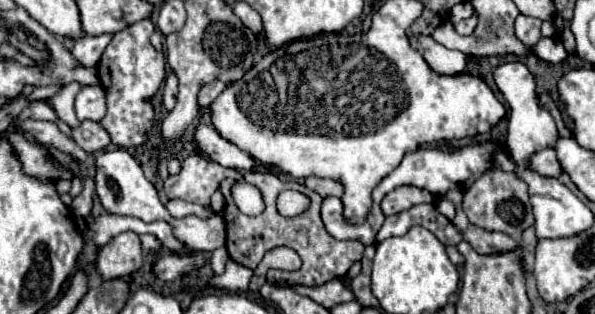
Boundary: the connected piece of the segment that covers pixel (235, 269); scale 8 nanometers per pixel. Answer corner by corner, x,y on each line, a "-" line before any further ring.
228,261
226,263
226,271
222,275
214,275
208,279
208,285
210,287
218,287
218,289
226,289
226,291
232,291
232,293
246,293
250,287
248,287
248,281
252,277
252,271
236,261

